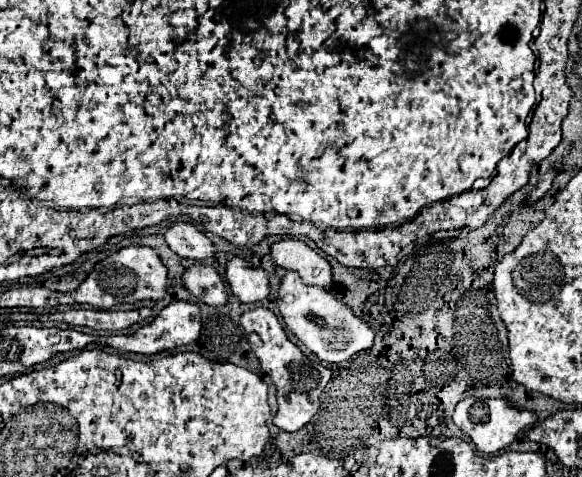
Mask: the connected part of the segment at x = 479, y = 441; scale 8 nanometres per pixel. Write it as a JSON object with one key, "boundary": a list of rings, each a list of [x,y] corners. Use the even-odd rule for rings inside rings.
{"boundary":[[[466,397],[456,405],[454,411],[454,423],[462,429],[464,435],[472,439],[476,449],[480,453],[498,453],[506,449],[518,435],[520,429],[532,427],[536,423],[536,415],[526,409],[510,407],[504,399],[478,399],[478,397]]]}

